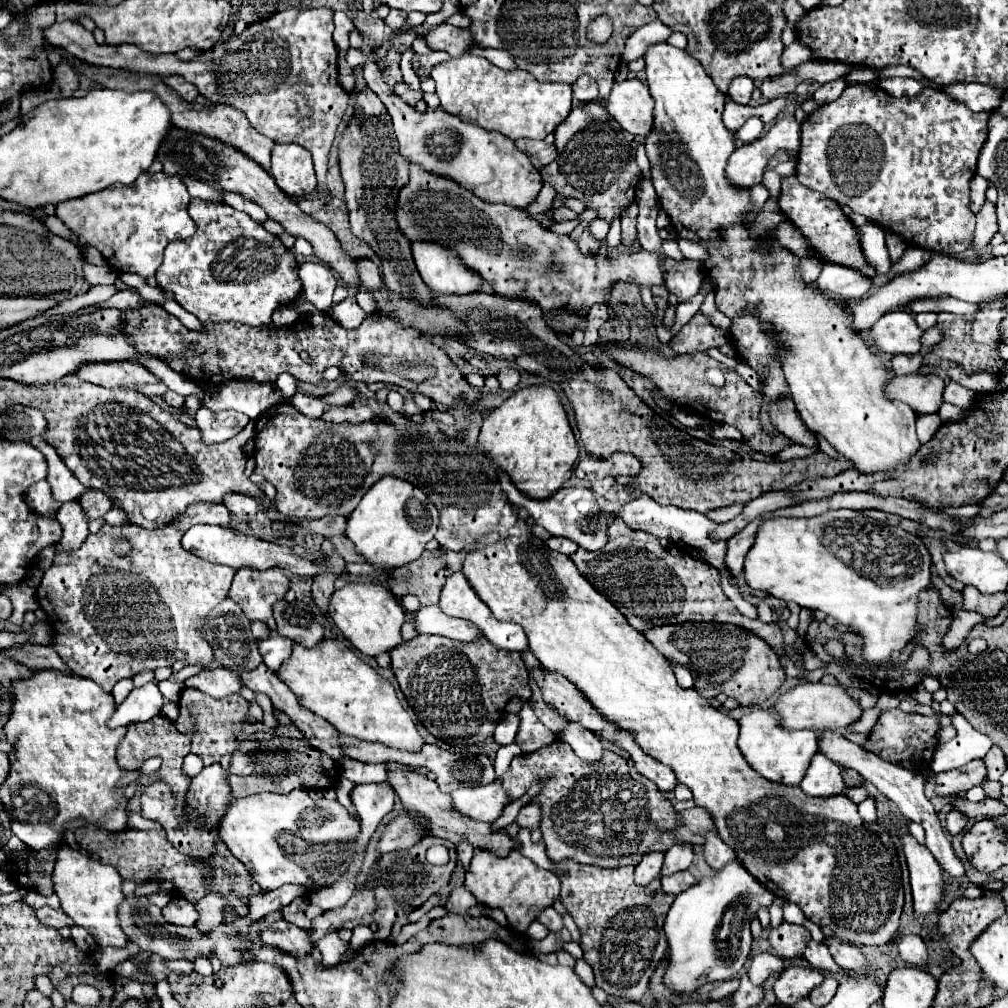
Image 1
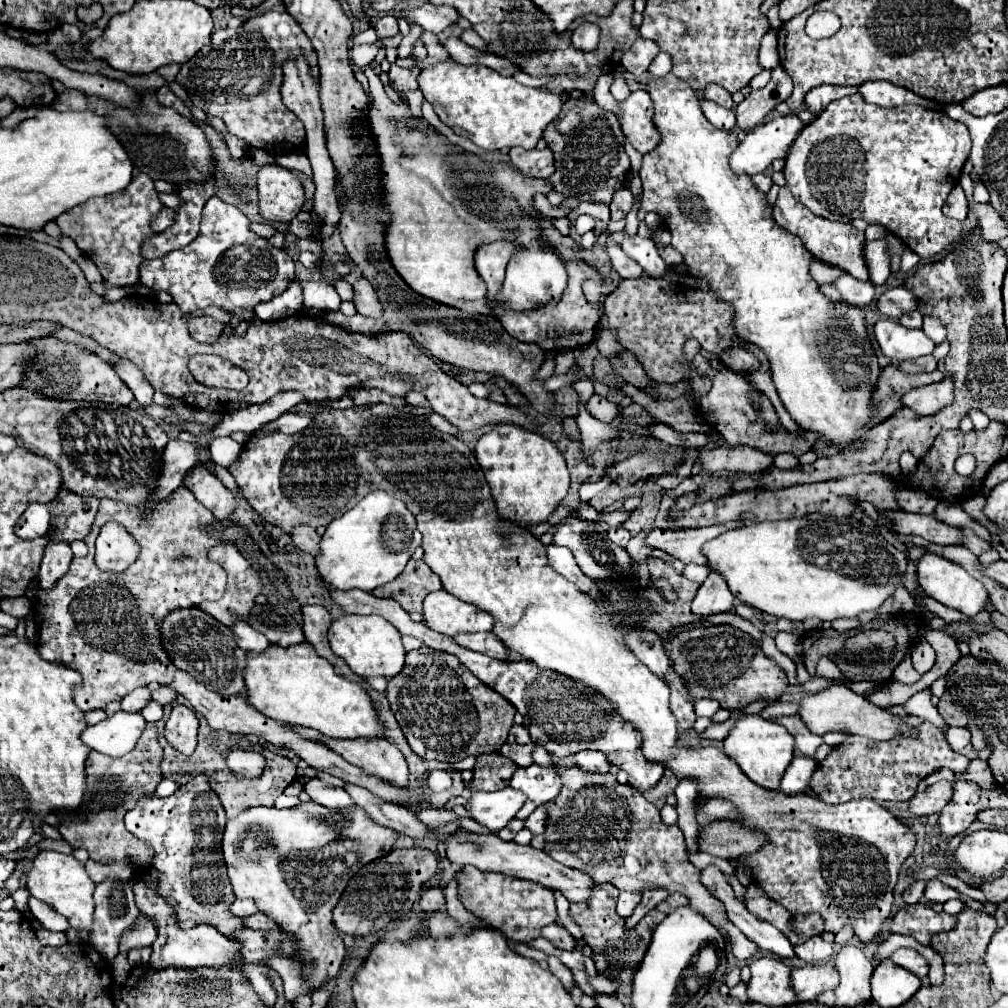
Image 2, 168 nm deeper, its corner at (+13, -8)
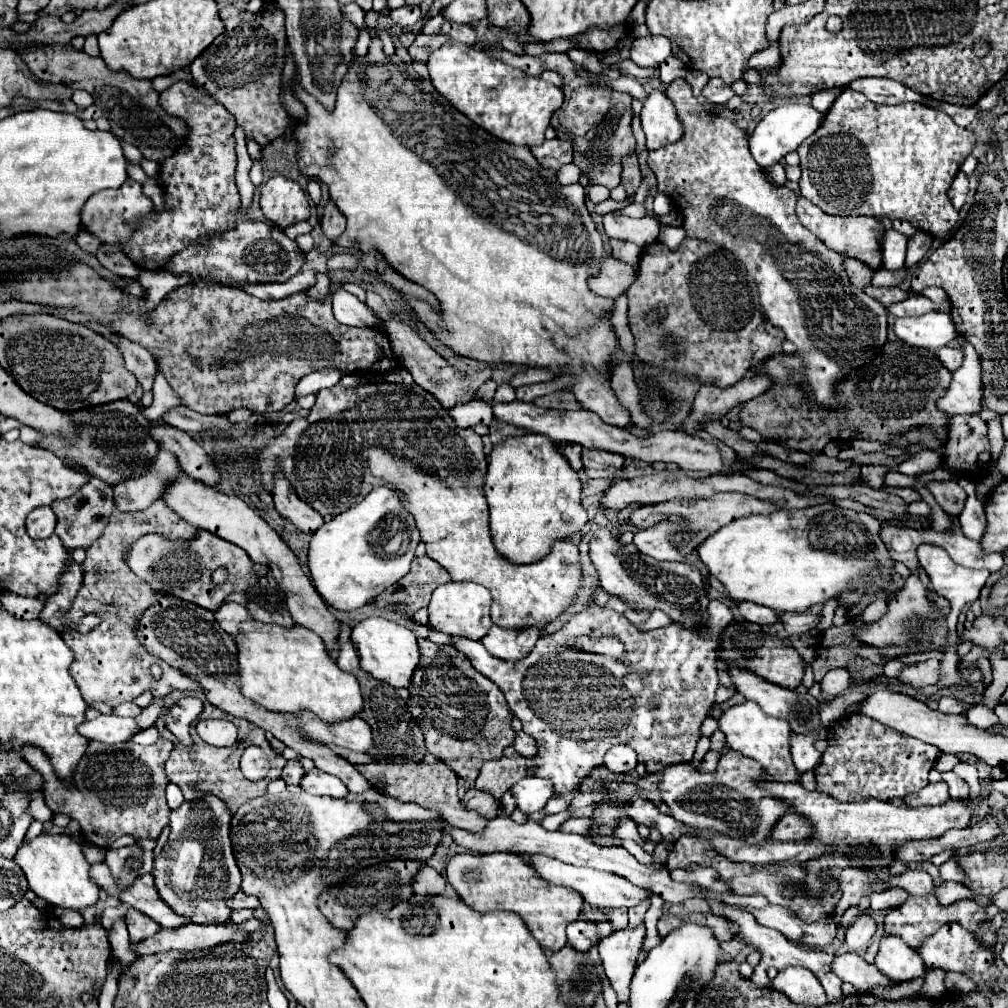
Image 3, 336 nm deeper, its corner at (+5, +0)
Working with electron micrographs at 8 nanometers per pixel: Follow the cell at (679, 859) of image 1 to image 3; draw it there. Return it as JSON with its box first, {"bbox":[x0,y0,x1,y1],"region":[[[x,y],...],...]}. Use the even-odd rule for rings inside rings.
{"bbox":[599,924,645,1002],"region":[[[639,924],[637,928],[613,932],[611,936],[599,942],[599,954],[605,966],[605,974],[611,980],[611,986],[617,992],[619,1002],[629,1000],[629,984],[635,972],[643,938],[645,938],[645,924]]]}

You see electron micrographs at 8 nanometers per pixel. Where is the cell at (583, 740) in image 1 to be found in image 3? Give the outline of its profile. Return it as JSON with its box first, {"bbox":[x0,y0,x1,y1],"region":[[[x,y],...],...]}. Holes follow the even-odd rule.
{"bbox":[605,744,637,774],"region":[[[617,744],[605,754],[605,766],[615,774],[625,774],[637,766],[637,754],[629,746]]]}

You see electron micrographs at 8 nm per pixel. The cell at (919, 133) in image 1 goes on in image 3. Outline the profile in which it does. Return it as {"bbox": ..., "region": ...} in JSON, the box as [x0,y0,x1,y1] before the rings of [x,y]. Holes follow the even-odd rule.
{"bbox":[797,88,975,238],"region":[[[845,88],[821,126],[797,148],[803,170],[799,192],[825,214],[901,218],[933,238],[945,238],[959,220],[947,190],[975,142],[973,130],[957,126],[941,110],[925,104],[875,104]]]}

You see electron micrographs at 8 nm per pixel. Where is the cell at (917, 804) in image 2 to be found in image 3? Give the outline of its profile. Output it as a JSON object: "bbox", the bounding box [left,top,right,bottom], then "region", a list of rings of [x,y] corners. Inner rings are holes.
{"bbox":[905,782,949,806],"region":[[[937,782],[937,784],[927,784],[923,790],[909,794],[905,798],[907,806],[937,806],[937,804],[945,804],[949,800],[949,786],[945,782]]]}

